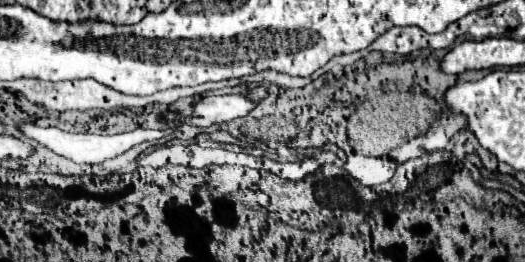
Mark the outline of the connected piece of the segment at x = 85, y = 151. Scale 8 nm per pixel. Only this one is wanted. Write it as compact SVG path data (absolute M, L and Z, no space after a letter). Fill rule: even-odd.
M178 120L174 124L174 128L164 128L164 130L150 130L150 128L136 128L136 130L130 130L130 132L120 132L120 134L112 134L112 136L106 136L106 134L72 134L72 132L64 132L60 128L40 128L36 124L24 124L20 130L24 132L26 138L32 138L36 140L40 146L60 154L60 156L66 156L74 162L84 162L84 164L102 164L104 160L110 160L110 158L116 158L120 154L124 154L126 150L130 150L132 146L140 144L140 142L146 142L146 140L160 140L168 134L172 134L176 128L180 128L184 124L184 120Z

